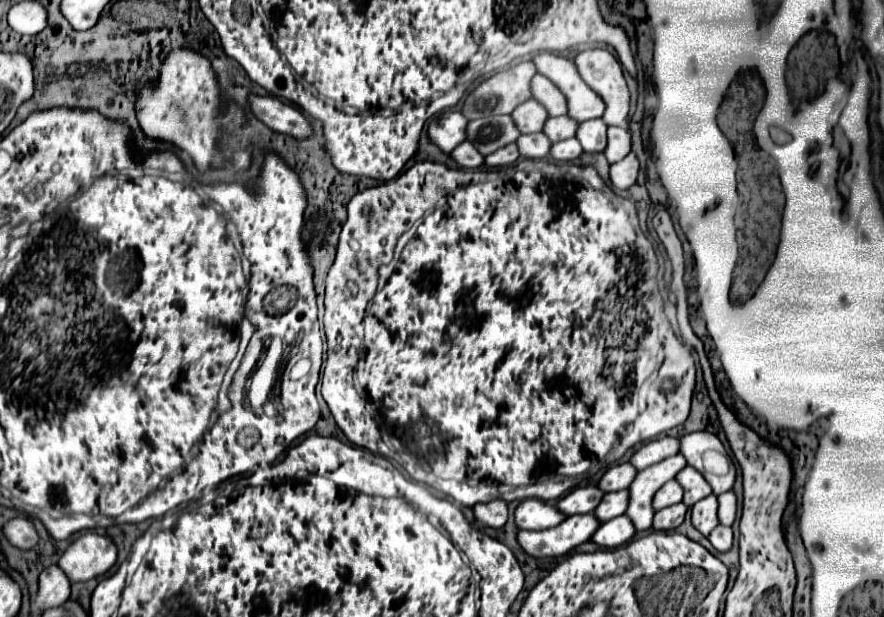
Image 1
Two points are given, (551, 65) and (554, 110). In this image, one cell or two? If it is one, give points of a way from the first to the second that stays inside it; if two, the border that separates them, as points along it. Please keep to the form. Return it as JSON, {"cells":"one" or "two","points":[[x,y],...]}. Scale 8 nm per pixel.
{"cells":"two","points":[[538,73],[544,74],[547,78],[550,78],[554,82],[554,85],[557,85],[561,89],[561,92],[563,92],[568,102],[568,115]]}

